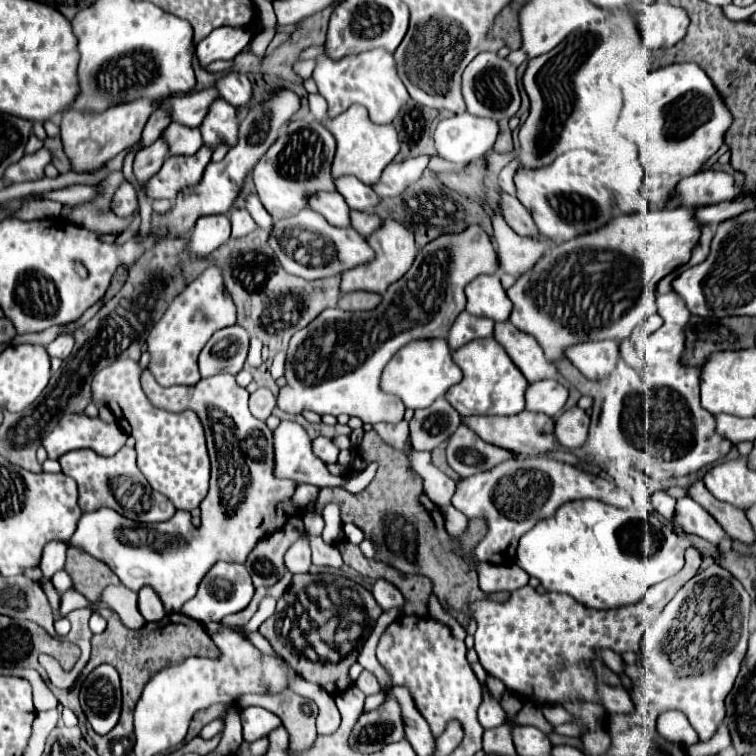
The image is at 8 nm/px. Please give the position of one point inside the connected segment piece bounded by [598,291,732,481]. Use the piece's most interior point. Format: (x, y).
(654, 419)

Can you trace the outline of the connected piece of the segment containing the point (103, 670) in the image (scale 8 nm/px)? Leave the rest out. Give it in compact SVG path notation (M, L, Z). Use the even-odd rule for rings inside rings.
M108 663L98 665L80 687L82 711L96 733L104 735L118 723L120 703L118 671Z

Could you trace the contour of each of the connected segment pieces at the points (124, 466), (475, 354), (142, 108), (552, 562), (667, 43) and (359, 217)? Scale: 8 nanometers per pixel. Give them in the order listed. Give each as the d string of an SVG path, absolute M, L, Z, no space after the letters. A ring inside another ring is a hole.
M122 447L112 457L102 457L92 449L74 449L64 453L58 461L62 465L62 473L78 483L78 505L82 513L96 511L100 507L110 507L134 521L156 523L156 521L166 521L166 511L174 511L170 499L148 487L146 477L136 467L136 451L132 447ZM146 495L150 497L148 511L146 511Z
M494 337L474 339L452 351L454 363L462 369L462 383L456 383L446 391L448 403L462 415L516 415L524 411L522 395L526 391L526 377L516 369L508 353Z
M138 99L138 101L126 103L126 105L110 107L108 111L102 111L102 113L68 111L60 121L60 129L62 129L60 135L62 135L64 153L70 159L72 171L74 173L96 173L112 157L134 147L140 141L142 129L154 111L154 103L156 101L152 101L152 99Z
M570 501L550 519L544 519L522 535L518 545L518 565L532 577L538 577L546 591L566 593L578 603L594 609L614 609L638 603L646 591L676 575L684 567L684 539L658 515L610 507L602 501Z
M654 1L638 13L638 27L648 49L662 49L676 45L688 29L690 17L682 7L664 1Z
M350 211L350 223L352 223L352 227L360 233L360 235L364 235L364 237L368 237L376 227L380 227L380 217L378 215L374 215L374 213L366 213L366 211Z

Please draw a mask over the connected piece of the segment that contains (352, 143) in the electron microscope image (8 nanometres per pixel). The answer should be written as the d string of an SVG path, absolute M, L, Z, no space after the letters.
M352 105L348 111L334 119L322 119L322 125L334 135L336 139L336 155L332 163L332 175L354 175L366 185L372 185L380 179L382 169L394 159L400 151L400 141L392 125L376 125L368 119L368 113L362 105Z

